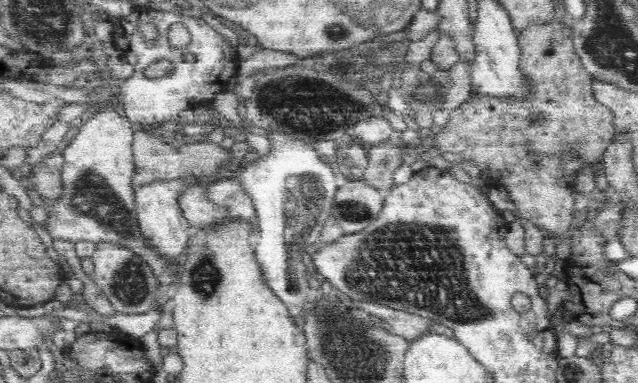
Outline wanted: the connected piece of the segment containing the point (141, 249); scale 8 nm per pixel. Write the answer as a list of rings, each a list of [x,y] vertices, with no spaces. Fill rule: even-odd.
[[[107,108],[95,114],[78,131],[77,138],[69,142],[65,152],[62,152],[65,156],[65,166],[62,168],[63,196],[49,207],[50,217],[45,222],[45,230],[53,241],[121,244],[145,261],[155,271],[157,279],[163,280],[158,292],[165,296],[169,284],[181,272],[181,266],[165,264],[163,260],[167,259],[163,259],[159,250],[153,249],[145,241],[137,223],[135,191],[132,188],[135,163],[131,150],[134,135],[131,121]]]

